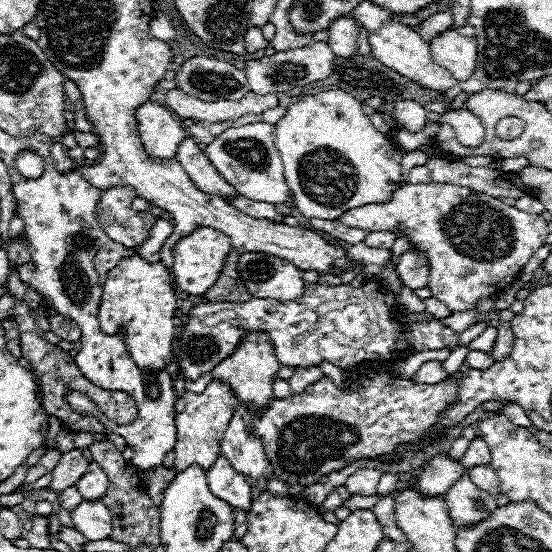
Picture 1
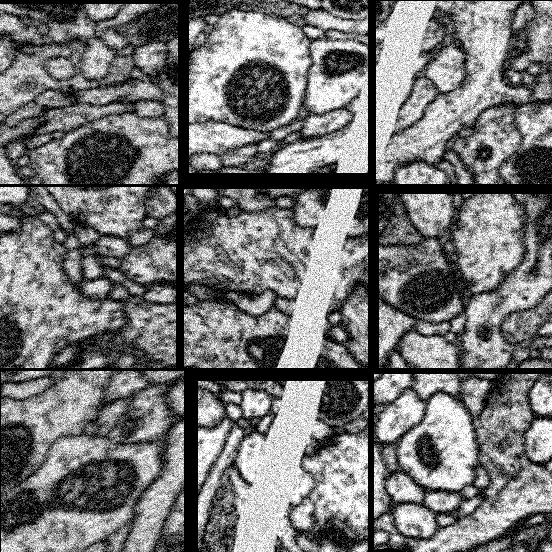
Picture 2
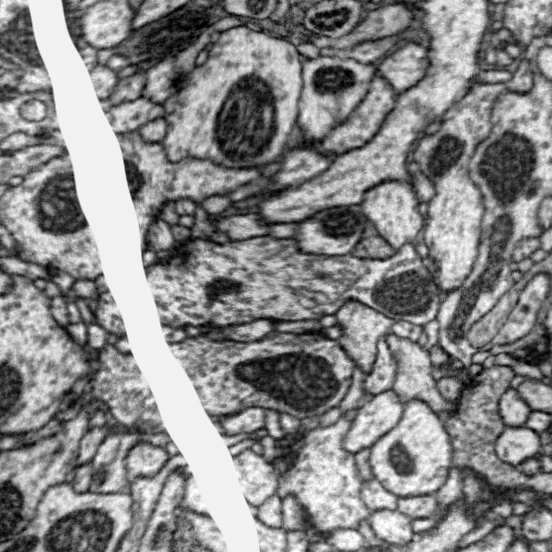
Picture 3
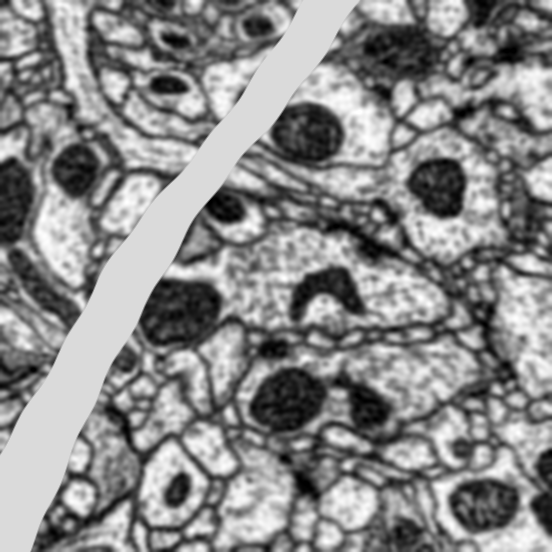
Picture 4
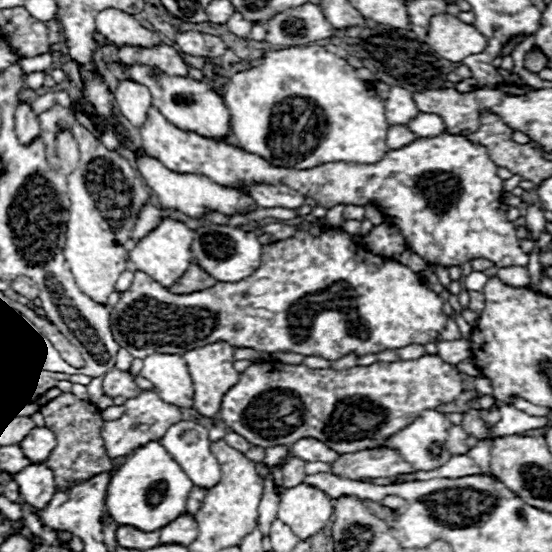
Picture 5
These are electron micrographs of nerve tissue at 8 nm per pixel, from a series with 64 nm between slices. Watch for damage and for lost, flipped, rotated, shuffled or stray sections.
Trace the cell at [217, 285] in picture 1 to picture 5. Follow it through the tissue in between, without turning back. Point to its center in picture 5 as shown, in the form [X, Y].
[195, 279]

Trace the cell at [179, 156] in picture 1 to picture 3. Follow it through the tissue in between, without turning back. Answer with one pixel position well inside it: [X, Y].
[362, 128]

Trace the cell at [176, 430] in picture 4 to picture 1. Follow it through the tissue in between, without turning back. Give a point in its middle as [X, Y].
[198, 432]

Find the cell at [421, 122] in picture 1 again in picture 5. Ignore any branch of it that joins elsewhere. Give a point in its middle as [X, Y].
[399, 109]

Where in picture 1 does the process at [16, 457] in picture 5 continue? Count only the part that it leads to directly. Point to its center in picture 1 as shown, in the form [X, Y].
[68, 499]

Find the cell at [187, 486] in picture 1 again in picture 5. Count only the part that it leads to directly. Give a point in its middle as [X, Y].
[149, 489]

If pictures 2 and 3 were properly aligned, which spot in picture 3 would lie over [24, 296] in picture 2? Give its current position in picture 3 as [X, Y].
[18, 343]

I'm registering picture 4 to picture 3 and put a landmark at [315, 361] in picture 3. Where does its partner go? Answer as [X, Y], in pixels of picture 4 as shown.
[271, 378]

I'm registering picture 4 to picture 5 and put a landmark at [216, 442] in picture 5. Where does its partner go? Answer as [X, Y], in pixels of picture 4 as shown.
[231, 438]

